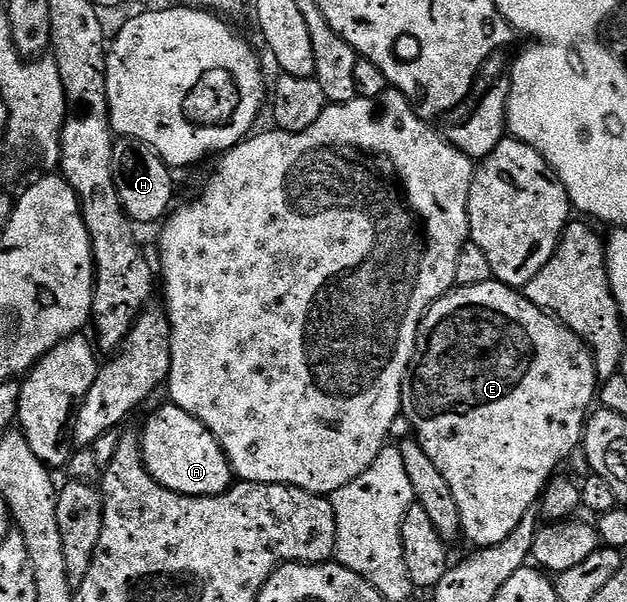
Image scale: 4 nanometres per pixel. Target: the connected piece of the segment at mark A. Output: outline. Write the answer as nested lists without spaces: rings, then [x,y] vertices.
[[[164,403],[141,432],[141,452],[147,474],[161,487],[180,497],[216,497],[233,484],[231,464],[219,440],[189,411]]]

